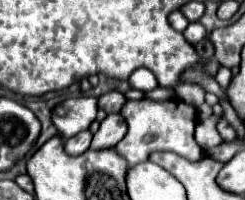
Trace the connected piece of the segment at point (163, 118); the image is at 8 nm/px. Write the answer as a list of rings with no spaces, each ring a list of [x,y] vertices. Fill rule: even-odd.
[[[138,100],[126,102],[120,110],[120,116],[128,124],[126,136],[116,144],[116,152],[128,162],[128,166],[136,166],[146,162],[152,152],[176,152],[190,162],[198,162],[204,158],[204,150],[198,146],[194,138],[194,128],[198,122],[198,110],[182,100],[168,100],[168,102],[152,102],[152,100]]]

